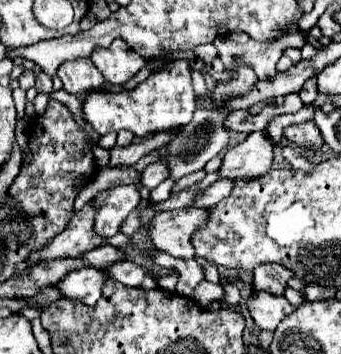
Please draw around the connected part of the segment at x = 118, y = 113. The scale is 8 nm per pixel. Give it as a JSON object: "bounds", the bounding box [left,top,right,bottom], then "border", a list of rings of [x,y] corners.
{"bounds":[83,60,197,136],"border":[[[177,60],[165,66],[161,72],[155,72],[145,82],[141,82],[135,90],[123,92],[91,92],[89,100],[83,104],[85,120],[99,134],[107,134],[111,130],[129,130],[135,136],[147,136],[165,132],[177,126],[185,126],[193,120],[193,112],[197,108],[197,96],[191,84],[191,64],[189,60]]]}

